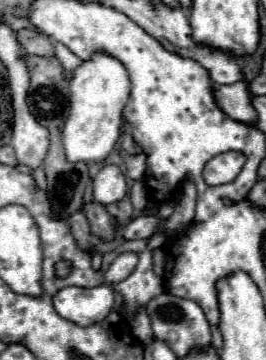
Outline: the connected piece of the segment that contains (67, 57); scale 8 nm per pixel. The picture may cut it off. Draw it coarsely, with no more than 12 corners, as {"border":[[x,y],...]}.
{"border":[[55,43],[55,55],[65,71],[81,63],[63,43]]}

